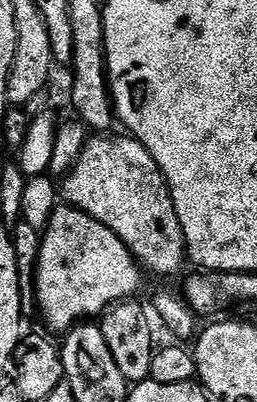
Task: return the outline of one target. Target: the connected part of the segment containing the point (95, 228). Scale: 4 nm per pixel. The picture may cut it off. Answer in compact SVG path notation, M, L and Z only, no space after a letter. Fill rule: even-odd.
M58 205L40 237L35 306L53 330L68 332L86 320L96 319L110 306L132 299L141 286L143 271L127 244L111 228L73 206Z

